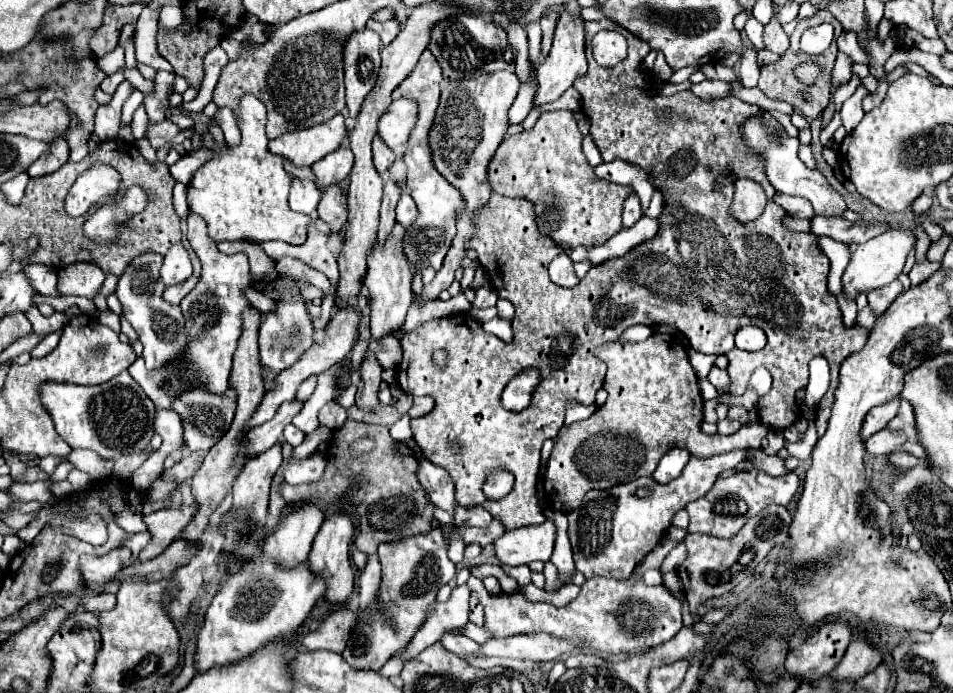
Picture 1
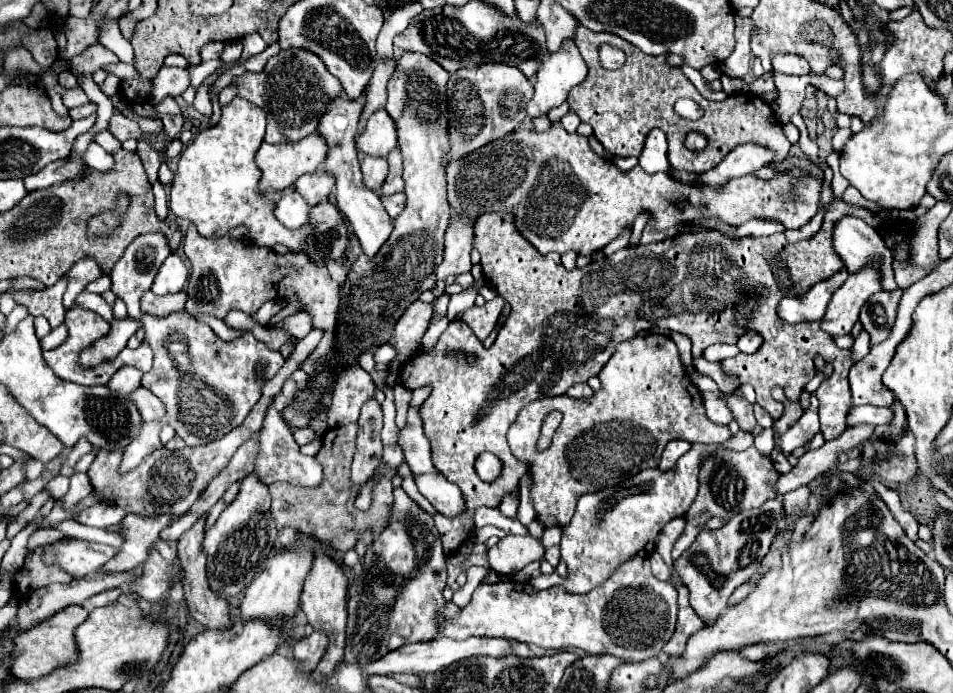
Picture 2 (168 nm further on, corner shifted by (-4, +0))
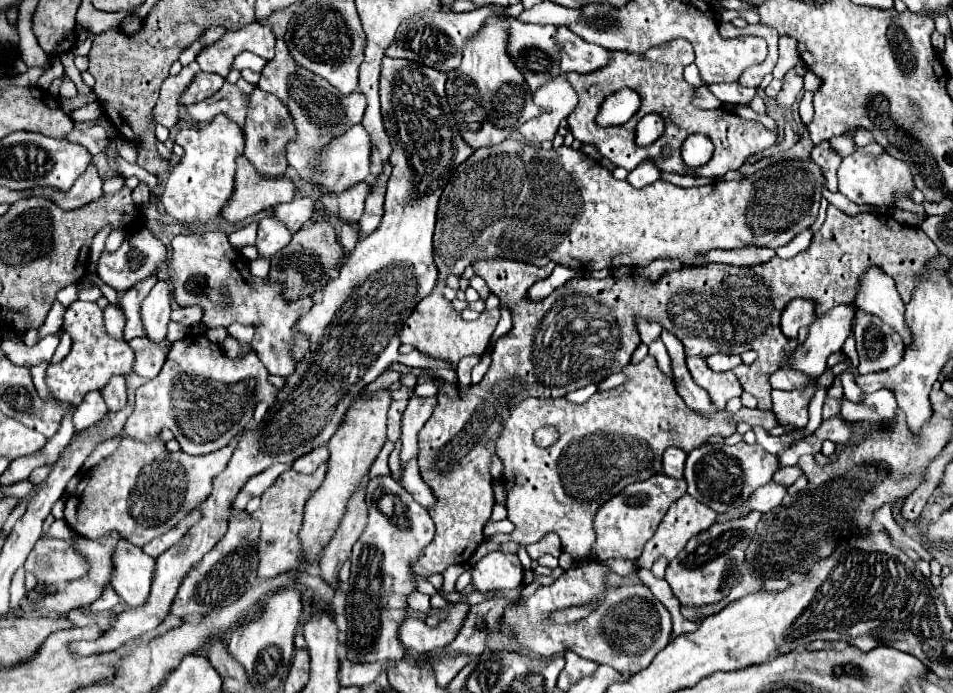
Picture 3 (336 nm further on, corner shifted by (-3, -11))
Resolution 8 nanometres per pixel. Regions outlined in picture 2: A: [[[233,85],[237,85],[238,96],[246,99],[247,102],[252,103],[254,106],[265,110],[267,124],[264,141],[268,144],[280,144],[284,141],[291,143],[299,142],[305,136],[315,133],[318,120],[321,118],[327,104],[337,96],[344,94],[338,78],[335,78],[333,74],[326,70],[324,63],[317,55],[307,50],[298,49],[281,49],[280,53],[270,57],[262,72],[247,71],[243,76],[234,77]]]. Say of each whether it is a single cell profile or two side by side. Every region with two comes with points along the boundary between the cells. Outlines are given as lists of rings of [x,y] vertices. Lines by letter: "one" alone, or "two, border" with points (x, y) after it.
A: one

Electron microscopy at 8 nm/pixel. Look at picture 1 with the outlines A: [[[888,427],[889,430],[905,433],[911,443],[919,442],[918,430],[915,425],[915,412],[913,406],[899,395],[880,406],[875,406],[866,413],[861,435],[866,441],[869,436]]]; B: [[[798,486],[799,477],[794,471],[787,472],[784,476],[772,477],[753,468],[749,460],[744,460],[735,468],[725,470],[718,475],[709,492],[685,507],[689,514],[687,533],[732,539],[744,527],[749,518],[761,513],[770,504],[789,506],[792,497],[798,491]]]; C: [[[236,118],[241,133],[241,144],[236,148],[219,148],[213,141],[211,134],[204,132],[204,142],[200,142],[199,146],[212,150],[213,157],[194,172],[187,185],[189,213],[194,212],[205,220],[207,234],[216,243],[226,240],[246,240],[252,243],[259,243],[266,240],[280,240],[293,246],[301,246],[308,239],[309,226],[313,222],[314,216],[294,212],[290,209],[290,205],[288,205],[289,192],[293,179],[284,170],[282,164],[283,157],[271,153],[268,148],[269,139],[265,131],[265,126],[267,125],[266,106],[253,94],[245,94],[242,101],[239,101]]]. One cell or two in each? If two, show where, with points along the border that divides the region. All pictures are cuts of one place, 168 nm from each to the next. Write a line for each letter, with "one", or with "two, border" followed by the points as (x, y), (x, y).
A: two, border (901, 399), (898, 402), (897, 411), (889, 420), (887, 426)
B: one
C: one

